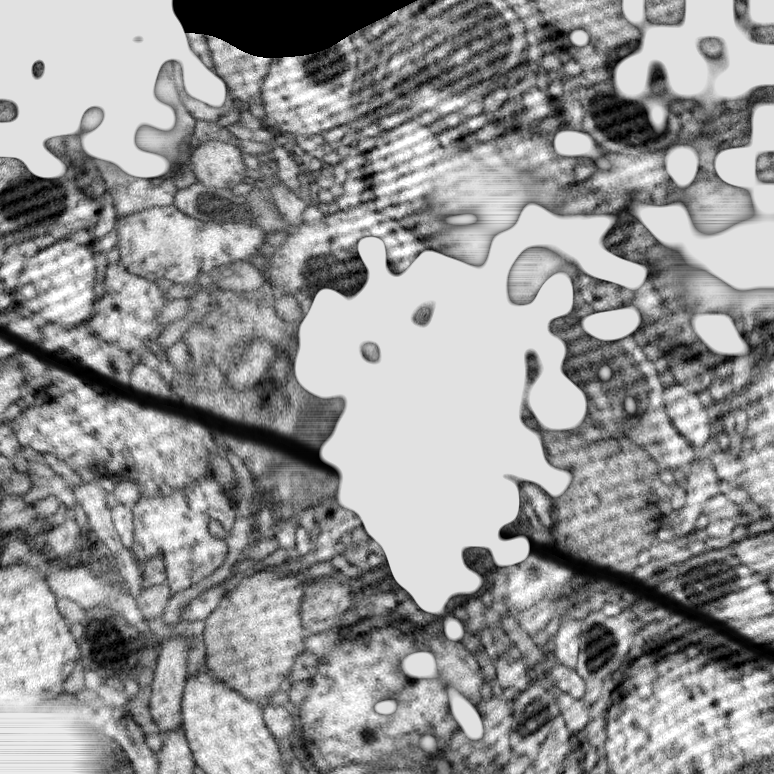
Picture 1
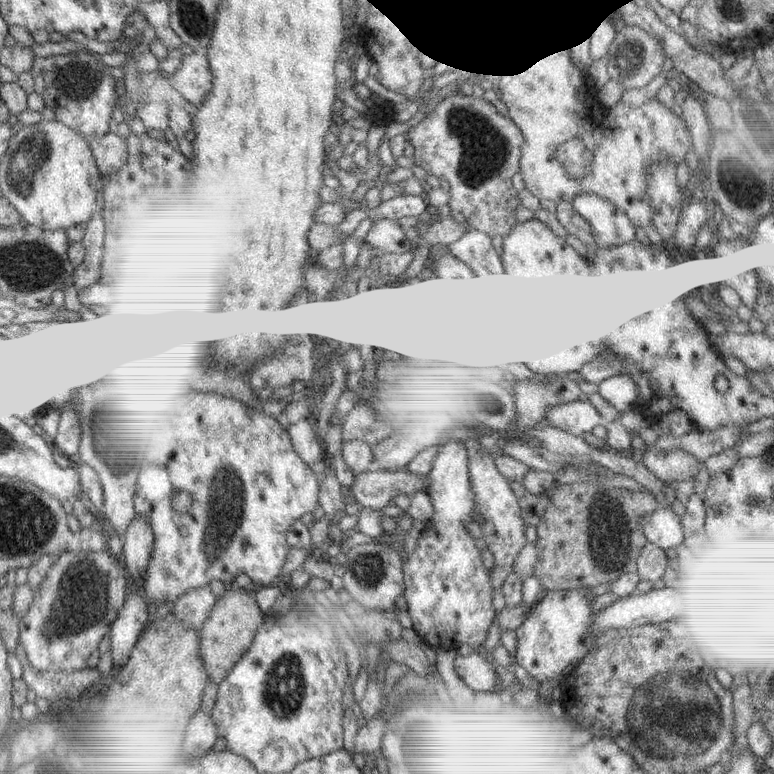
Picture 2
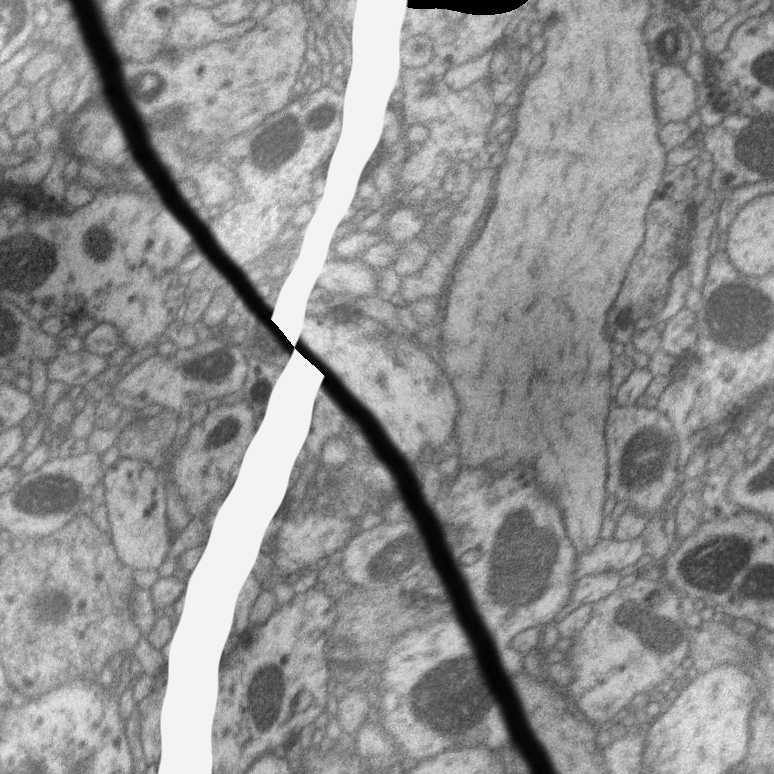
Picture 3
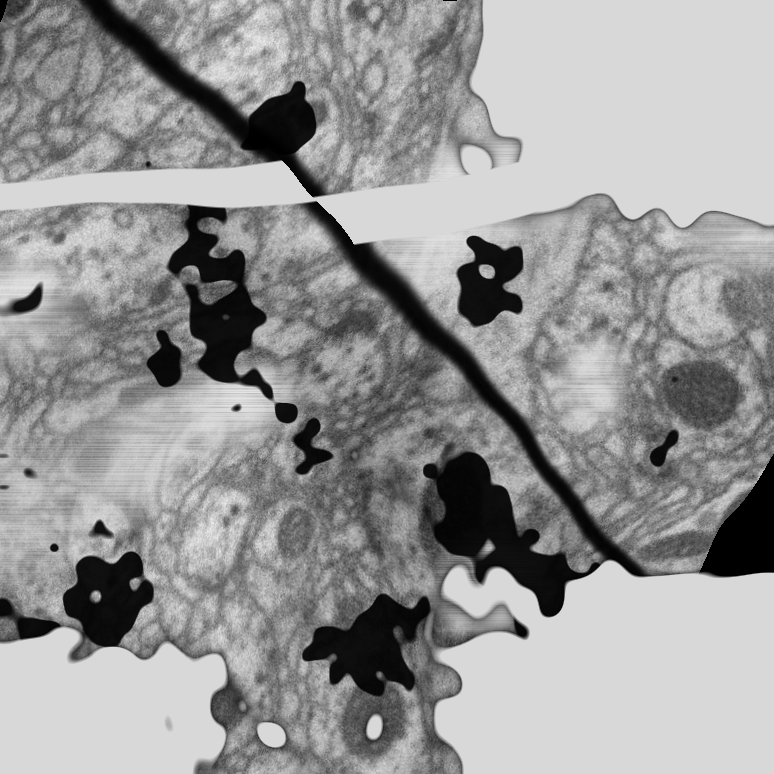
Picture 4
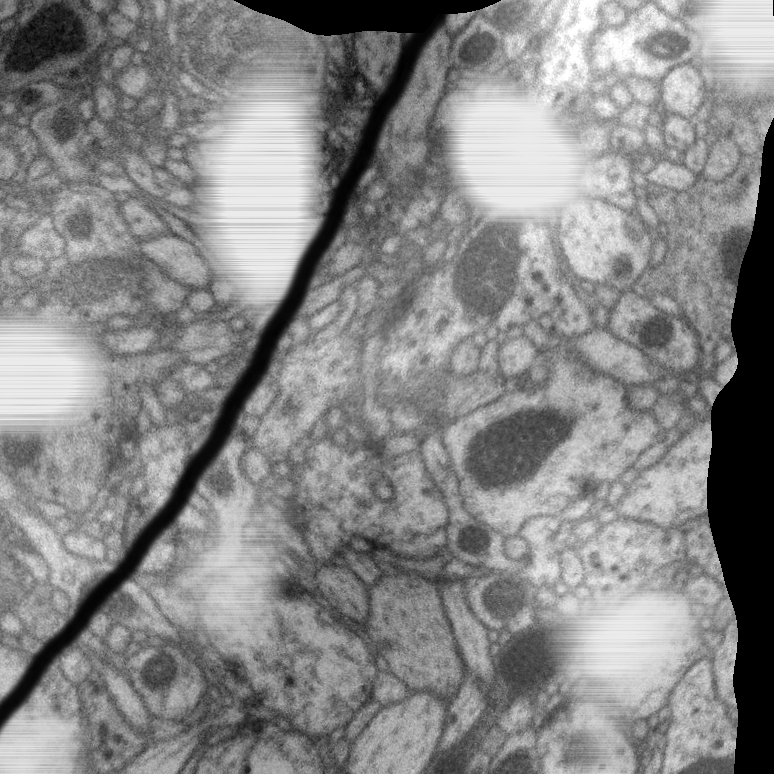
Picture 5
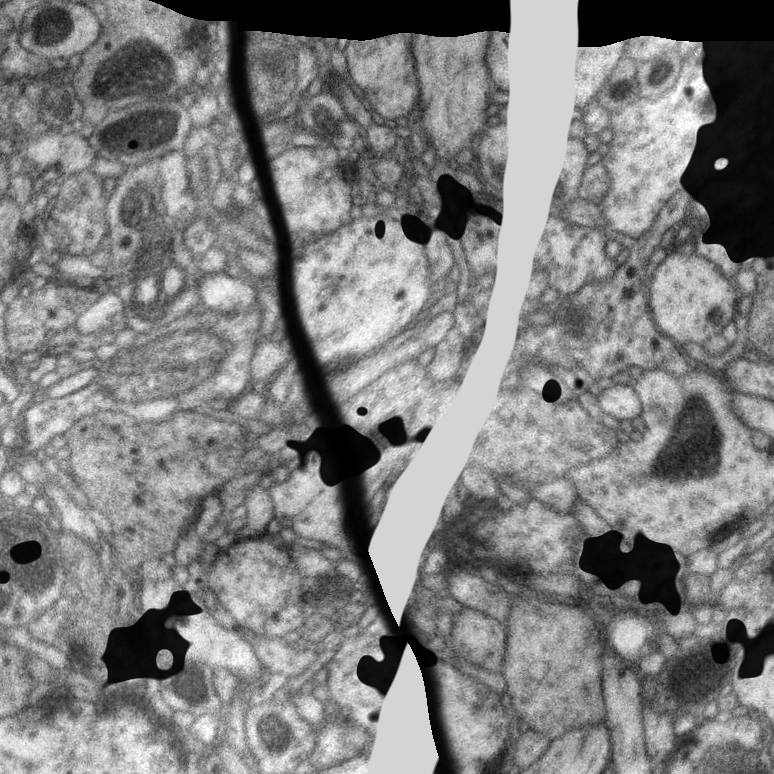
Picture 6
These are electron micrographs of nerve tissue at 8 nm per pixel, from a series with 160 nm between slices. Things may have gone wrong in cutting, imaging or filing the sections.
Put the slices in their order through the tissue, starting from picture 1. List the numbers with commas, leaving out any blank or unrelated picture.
1, 6, 5, 2, 4, 3

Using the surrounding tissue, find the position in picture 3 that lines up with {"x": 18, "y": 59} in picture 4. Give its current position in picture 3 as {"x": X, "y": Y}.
{"x": 21, "y": 80}

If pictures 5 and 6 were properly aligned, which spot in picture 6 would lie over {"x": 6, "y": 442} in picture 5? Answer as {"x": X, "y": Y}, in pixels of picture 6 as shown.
{"x": 84, "y": 482}

